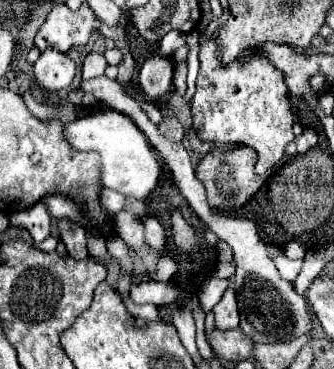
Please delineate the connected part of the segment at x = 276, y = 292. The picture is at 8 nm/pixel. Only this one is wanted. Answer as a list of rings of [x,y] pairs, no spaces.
[[[97,78],[97,80],[83,80],[81,82],[81,90],[83,92],[91,92],[99,102],[107,104],[109,108],[127,114],[129,118],[135,120],[135,124],[141,128],[141,132],[149,138],[151,146],[161,154],[161,158],[165,160],[165,164],[169,166],[175,184],[179,186],[181,194],[185,196],[185,200],[189,202],[189,206],[195,210],[195,214],[217,234],[217,238],[225,240],[231,250],[233,250],[233,258],[237,264],[235,270],[235,292],[237,292],[237,302],[239,302],[239,314],[241,314],[241,332],[245,332],[253,342],[259,344],[273,344],[273,342],[285,342],[285,340],[293,340],[297,336],[309,334],[313,324],[311,324],[311,316],[307,310],[307,302],[303,296],[299,296],[293,290],[293,284],[287,280],[281,280],[275,264],[267,258],[265,254],[265,242],[261,240],[255,224],[251,220],[241,220],[241,218],[233,218],[227,214],[219,214],[215,210],[211,210],[207,206],[205,200],[205,186],[195,178],[195,170],[191,166],[189,160],[189,152],[185,152],[185,144],[173,142],[171,138],[167,138],[165,134],[159,132],[159,128],[147,118],[147,114],[143,112],[141,104],[135,102],[131,96],[125,94],[123,86],[108,78]]]

